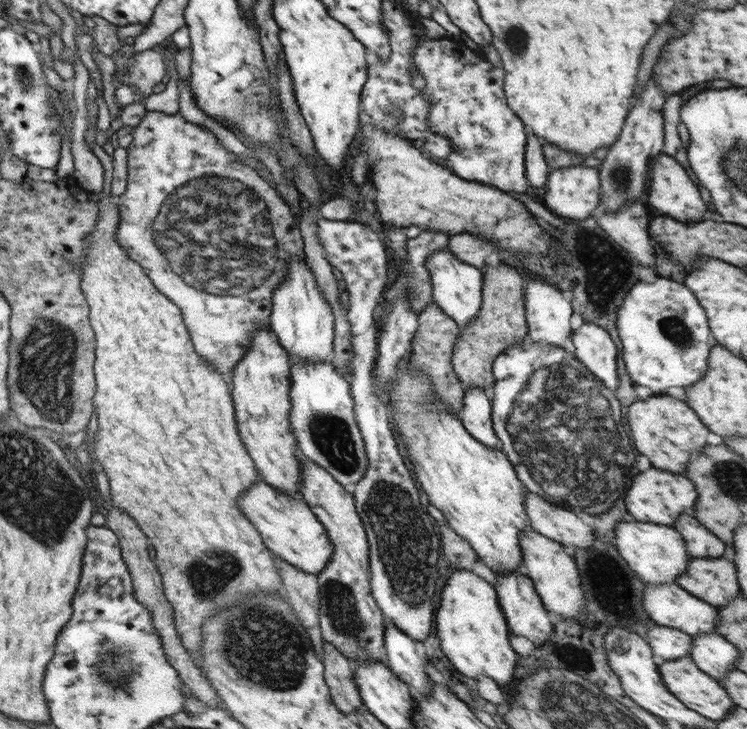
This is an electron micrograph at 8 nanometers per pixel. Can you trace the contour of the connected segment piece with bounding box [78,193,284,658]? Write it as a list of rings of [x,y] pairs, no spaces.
[[[102,193],[97,195],[98,198],[95,203],[99,211],[96,228],[87,238],[87,244],[89,245],[85,252],[85,259],[78,268],[81,270],[81,289],[86,290],[85,298],[90,298],[89,321],[94,322],[93,330],[98,330],[98,398],[94,398],[98,429],[94,435],[93,461],[99,463],[106,472],[106,476],[108,476],[106,486],[110,486],[108,489],[111,494],[112,506],[131,516],[134,522],[138,522],[141,526],[141,531],[150,538],[151,546],[155,550],[155,557],[162,565],[165,595],[173,606],[173,616],[176,620],[177,630],[180,632],[181,638],[184,639],[185,646],[188,647],[190,654],[195,654],[195,657],[199,658],[201,655],[200,646],[202,646],[202,640],[204,640],[202,638],[204,636],[202,624],[208,616],[212,616],[216,612],[216,608],[232,606],[236,600],[240,600],[240,596],[244,596],[242,592],[276,593],[281,597],[284,595],[283,584],[276,564],[274,564],[271,550],[263,543],[261,534],[250,520],[244,514],[238,514],[238,504],[236,504],[236,498],[242,490],[250,488],[256,482],[264,481],[264,478],[258,473],[241,436],[238,436],[240,428],[237,426],[236,404],[233,403],[229,382],[216,372],[214,366],[210,366],[210,362],[206,362],[204,358],[197,354],[196,348],[193,346],[193,338],[190,336],[188,326],[184,323],[178,305],[166,298],[166,295],[154,286],[152,279],[145,273],[144,268],[135,260],[132,260],[120,246],[116,238],[120,214],[118,214],[116,204],[112,202],[112,196]]]

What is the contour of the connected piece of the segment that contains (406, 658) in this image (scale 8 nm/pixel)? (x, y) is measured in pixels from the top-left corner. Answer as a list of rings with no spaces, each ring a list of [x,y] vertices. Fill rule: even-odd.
[[[389,621],[385,626],[383,648],[391,671],[409,686],[409,693],[414,699],[431,693],[432,680],[426,674],[426,657],[420,657],[412,639]]]

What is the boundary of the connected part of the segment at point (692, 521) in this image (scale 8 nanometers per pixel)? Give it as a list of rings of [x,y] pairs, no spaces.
[[[680,513],[673,527],[682,535],[690,557],[718,558],[729,554],[728,545],[702,526],[692,513]]]

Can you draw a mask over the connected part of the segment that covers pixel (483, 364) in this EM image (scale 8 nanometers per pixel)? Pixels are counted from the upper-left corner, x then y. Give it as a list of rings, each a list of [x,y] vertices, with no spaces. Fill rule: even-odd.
[[[500,262],[497,266],[485,266],[486,272],[483,274],[482,285],[482,302],[477,315],[466,326],[461,327],[460,338],[456,339],[454,346],[454,354],[452,354],[452,365],[454,374],[461,380],[464,389],[474,387],[486,388],[488,384],[495,382],[492,368],[494,360],[504,354],[508,348],[518,346],[520,342],[524,342],[524,338],[528,335],[528,325],[525,319],[525,281],[520,270],[510,265]]]

